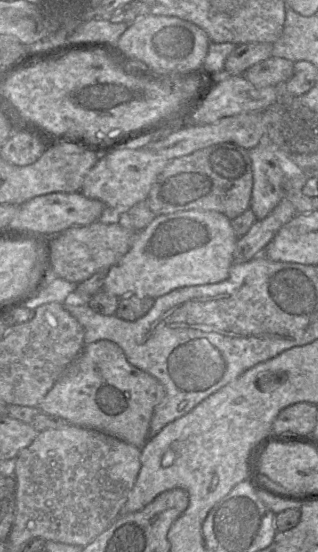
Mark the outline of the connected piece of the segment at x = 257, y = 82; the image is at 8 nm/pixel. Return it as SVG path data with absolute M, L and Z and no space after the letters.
M270 57L250 67L243 75L257 87L282 86L293 75L294 64L284 58Z

